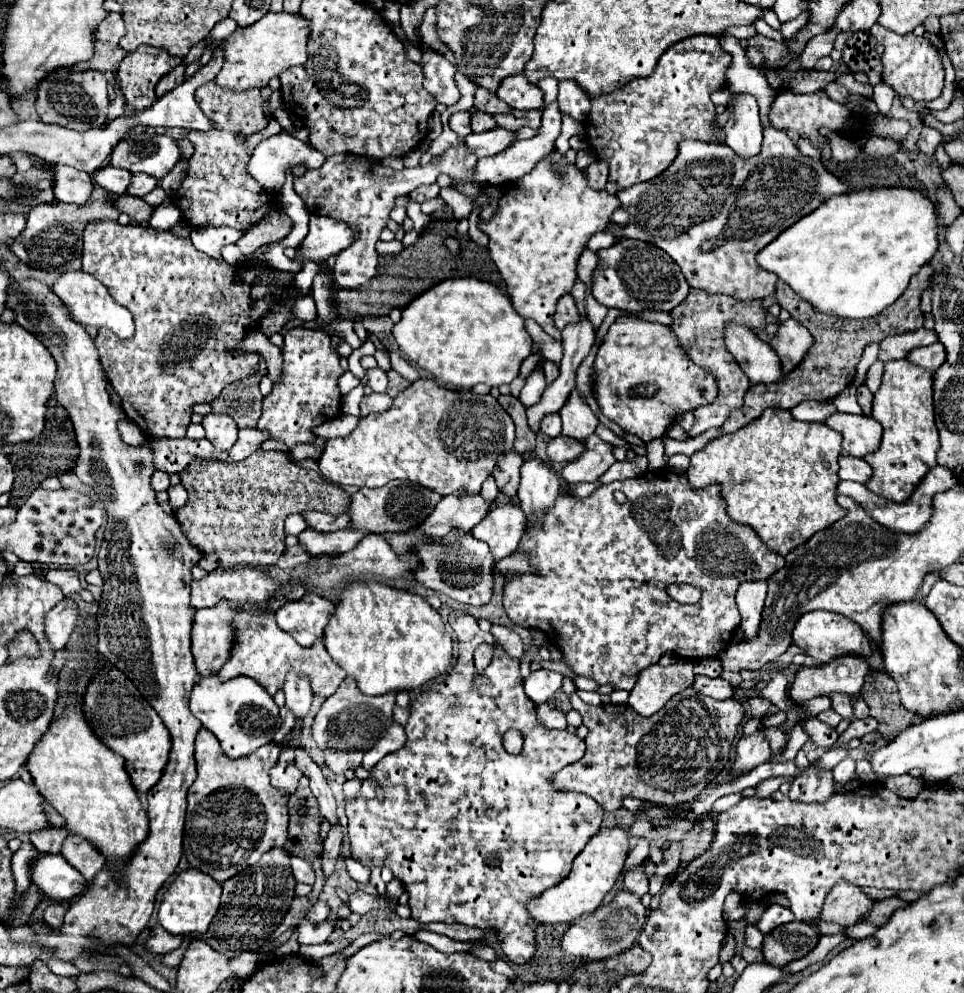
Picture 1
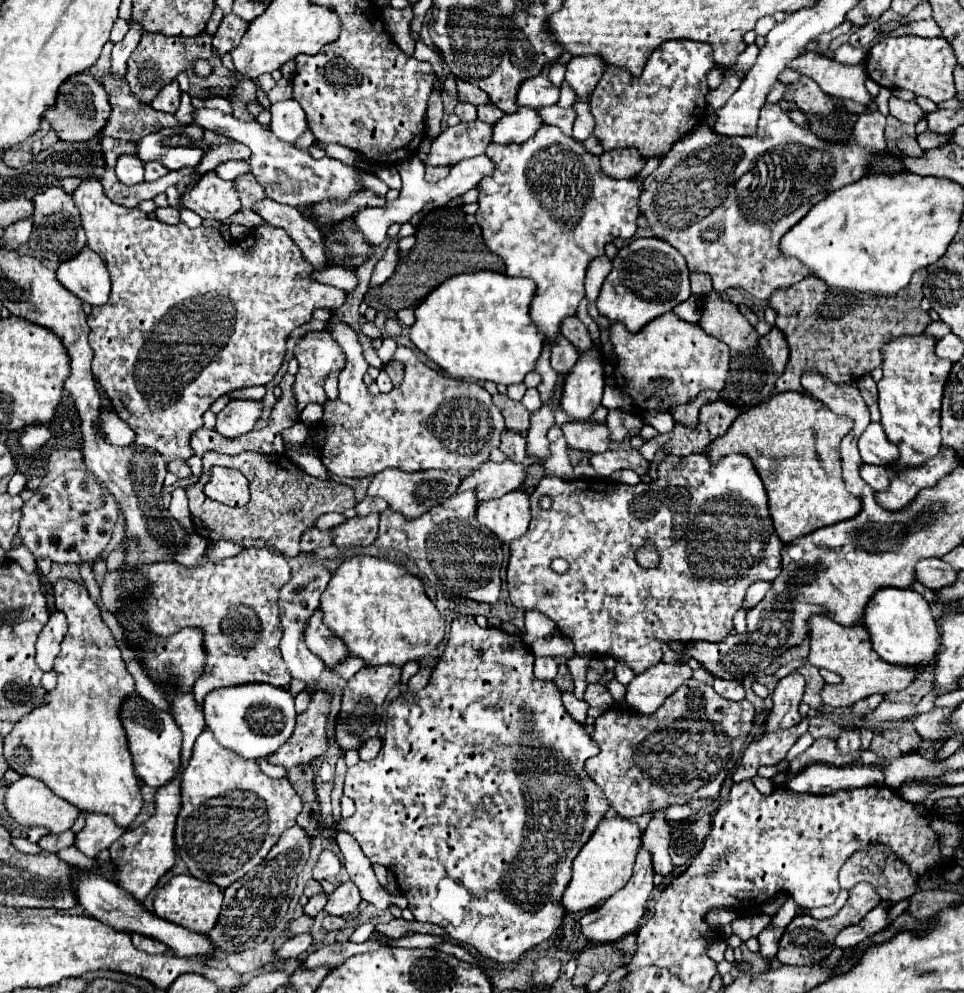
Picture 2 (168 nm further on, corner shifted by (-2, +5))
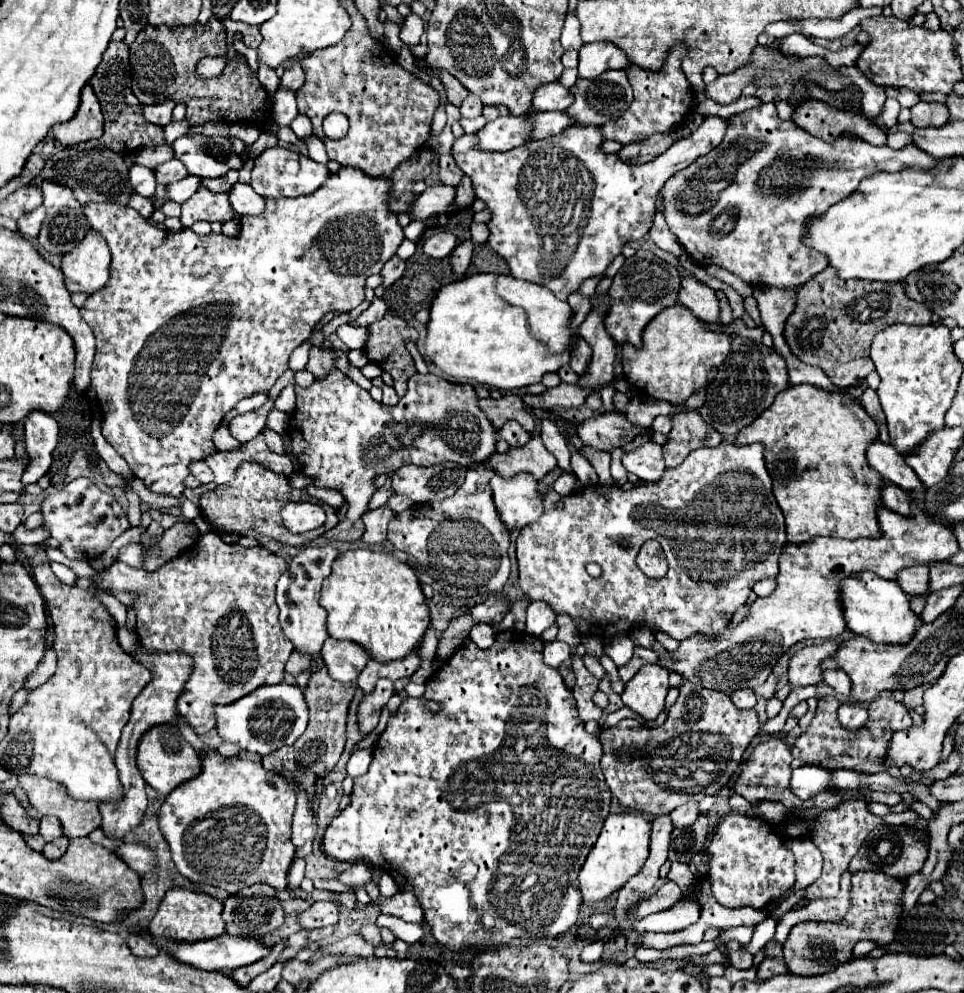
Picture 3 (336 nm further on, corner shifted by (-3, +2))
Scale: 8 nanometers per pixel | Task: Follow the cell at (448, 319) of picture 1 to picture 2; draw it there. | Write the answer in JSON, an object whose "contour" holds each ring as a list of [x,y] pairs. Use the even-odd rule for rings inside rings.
{"contour":[[[493,271],[461,273],[447,279],[433,289],[425,301],[415,309],[415,323],[409,327],[409,337],[415,347],[435,361],[447,375],[461,381],[493,381],[493,383],[521,383],[523,377],[535,369],[535,361],[543,347],[543,337],[529,317],[529,303],[533,297],[531,279],[507,279],[507,275]]]}

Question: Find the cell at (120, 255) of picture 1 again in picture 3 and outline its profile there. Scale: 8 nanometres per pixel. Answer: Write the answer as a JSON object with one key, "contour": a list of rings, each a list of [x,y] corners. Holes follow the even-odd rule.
{"contour":[[[342,166],[338,172],[330,174],[328,180],[322,184],[322,188],[318,188],[310,196],[282,198],[282,200],[266,198],[266,210],[262,212],[262,216],[240,218],[240,230],[236,236],[224,236],[214,232],[210,232],[208,236],[198,236],[190,228],[184,228],[180,232],[170,232],[144,220],[130,206],[114,206],[114,204],[84,206],[88,224],[106,238],[108,248],[112,252],[110,280],[102,290],[90,294],[90,298],[80,308],[80,316],[88,322],[96,338],[96,356],[94,356],[90,378],[102,408],[102,434],[112,444],[112,448],[128,462],[128,466],[134,472],[134,478],[142,480],[156,494],[182,498],[182,492],[186,488],[184,480],[190,476],[190,464],[194,460],[204,460],[216,452],[212,436],[214,430],[220,426],[224,414],[232,410],[242,398],[252,396],[256,392],[268,392],[278,380],[278,376],[284,370],[288,370],[288,358],[294,352],[294,348],[298,348],[310,338],[314,326],[328,312],[350,312],[362,304],[366,278],[378,274],[382,266],[396,254],[398,246],[404,240],[402,226],[398,224],[398,214],[394,214],[388,208],[390,186],[392,184],[388,176],[370,176],[358,168]]]}

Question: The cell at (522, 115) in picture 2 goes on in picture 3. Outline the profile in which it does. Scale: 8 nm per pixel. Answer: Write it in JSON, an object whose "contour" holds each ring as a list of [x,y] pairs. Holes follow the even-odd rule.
{"contour":[[[532,112],[530,116],[534,118],[532,140],[550,138],[566,130],[570,124],[574,124],[574,120],[566,112]]]}

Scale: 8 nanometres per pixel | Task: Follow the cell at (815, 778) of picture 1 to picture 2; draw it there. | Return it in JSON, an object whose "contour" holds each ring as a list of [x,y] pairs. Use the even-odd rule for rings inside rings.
{"contour":[[[815,739],[815,743],[805,751],[801,753],[799,757],[795,757],[791,763],[789,763],[789,769],[791,773],[799,773],[803,771],[805,767],[813,765],[813,763],[825,763],[825,765],[835,765],[835,767],[843,767],[843,765],[849,765],[853,763],[855,759],[845,759],[845,755],[841,755],[835,747],[835,741],[833,739]]]}

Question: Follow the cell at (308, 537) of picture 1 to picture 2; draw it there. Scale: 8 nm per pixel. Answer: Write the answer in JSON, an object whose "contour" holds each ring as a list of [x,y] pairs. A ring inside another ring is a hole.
{"contour":[[[371,513],[367,517],[351,517],[345,523],[331,527],[329,533],[337,547],[345,545],[367,547],[377,537],[377,525],[379,525],[379,515]]]}

